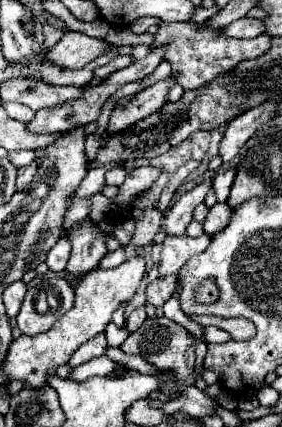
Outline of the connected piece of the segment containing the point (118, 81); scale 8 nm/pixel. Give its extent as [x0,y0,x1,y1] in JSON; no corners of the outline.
[27,46,163,134]

